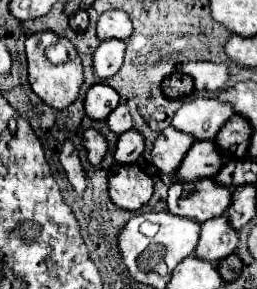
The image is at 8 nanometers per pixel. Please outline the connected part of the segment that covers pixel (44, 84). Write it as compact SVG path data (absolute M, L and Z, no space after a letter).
M42 32L32 34L26 40L26 58L28 58L28 80L30 80L30 86L46 104L50 104L52 108L58 108L58 110L64 110L66 106L70 106L78 98L78 90L80 90L80 86L84 82L84 66L82 66L82 58L80 58L76 46L70 40L66 40L64 44L66 44L66 48L70 52L70 60L66 64L62 64L62 66L52 66L46 60L46 56L44 56Z

